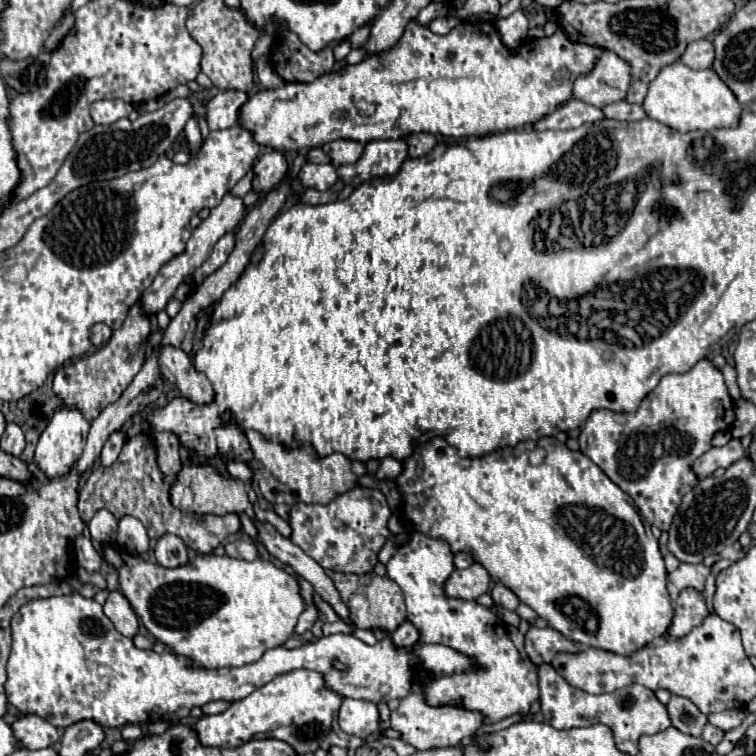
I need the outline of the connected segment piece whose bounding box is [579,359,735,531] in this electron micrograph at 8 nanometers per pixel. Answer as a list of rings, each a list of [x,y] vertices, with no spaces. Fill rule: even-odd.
[[[701,359],[697,365],[687,373],[671,373],[665,375],[659,385],[643,399],[637,413],[615,413],[609,409],[595,409],[579,435],[581,453],[585,453],[595,465],[599,465],[605,475],[619,485],[639,507],[639,513],[649,525],[659,527],[661,531],[667,531],[673,515],[677,513],[681,499],[687,491],[691,491],[699,479],[693,473],[693,463],[697,457],[701,457],[705,451],[711,449],[711,437],[717,431],[729,431],[735,421],[735,403],[731,399],[729,409],[729,391],[723,379],[723,373],[709,361]]]

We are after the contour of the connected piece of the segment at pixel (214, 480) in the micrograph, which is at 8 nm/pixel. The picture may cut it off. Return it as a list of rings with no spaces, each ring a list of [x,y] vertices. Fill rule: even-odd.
[[[183,463],[181,471],[175,475],[175,483],[171,485],[171,503],[179,507],[181,497],[183,497],[183,487],[191,487],[195,493],[195,501],[191,505],[191,511],[195,513],[213,513],[213,515],[225,515],[225,513],[247,513],[251,519],[255,517],[253,507],[247,499],[245,483],[235,477],[227,477],[217,473],[213,465],[195,465],[195,463]]]

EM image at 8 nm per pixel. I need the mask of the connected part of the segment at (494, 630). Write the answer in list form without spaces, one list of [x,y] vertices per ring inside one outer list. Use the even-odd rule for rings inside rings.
[[[413,533],[411,541],[391,557],[387,563],[387,575],[401,587],[407,603],[407,619],[419,629],[423,643],[441,643],[449,645],[469,657],[473,657],[479,663],[477,671],[471,673],[455,673],[449,677],[439,677],[439,679],[427,679],[421,677],[423,685],[419,685],[419,691],[425,693],[429,705],[463,705],[465,709],[473,709],[485,715],[485,723],[497,723],[505,717],[511,717],[515,713],[527,715],[531,705],[539,699],[539,685],[537,685],[537,667],[523,659],[519,651],[515,649],[513,641],[507,635],[507,625],[491,613],[487,607],[475,603],[475,601],[463,601],[463,599],[449,599],[443,593],[443,583],[445,579],[453,573],[453,553],[449,545],[441,539],[431,539],[423,533]]]

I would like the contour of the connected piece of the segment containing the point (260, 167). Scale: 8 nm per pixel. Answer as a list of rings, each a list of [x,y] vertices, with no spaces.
[[[265,149],[253,165],[253,191],[271,191],[287,173],[287,161],[281,151]]]

